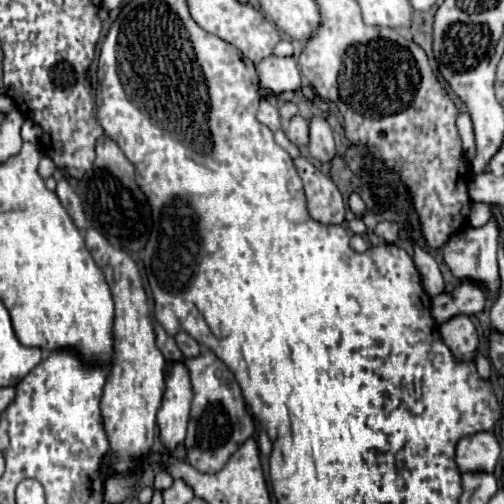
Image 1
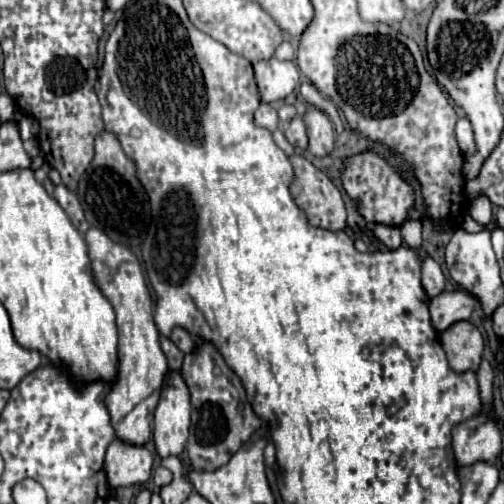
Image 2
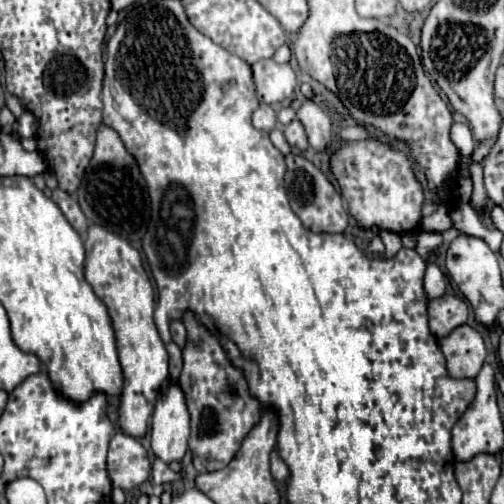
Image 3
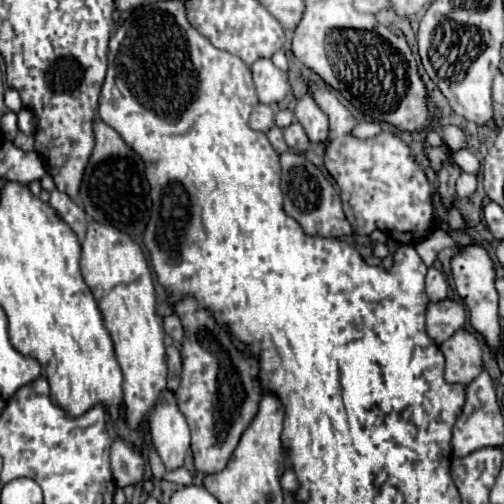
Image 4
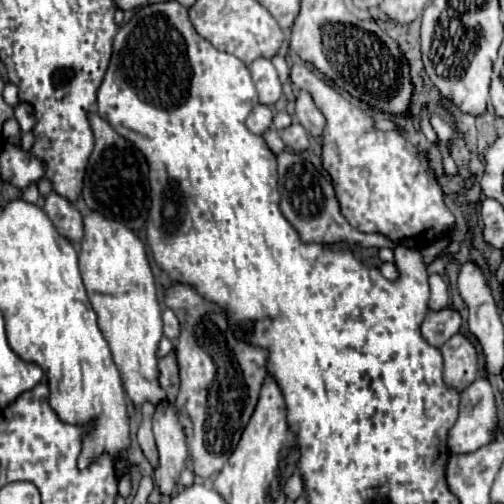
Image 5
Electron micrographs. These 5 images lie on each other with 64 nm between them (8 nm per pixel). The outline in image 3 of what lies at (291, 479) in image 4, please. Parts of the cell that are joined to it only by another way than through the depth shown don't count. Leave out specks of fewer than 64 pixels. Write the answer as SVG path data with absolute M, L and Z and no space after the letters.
M276 450L270 456L271 472L275 480L284 483L290 476L290 471Z

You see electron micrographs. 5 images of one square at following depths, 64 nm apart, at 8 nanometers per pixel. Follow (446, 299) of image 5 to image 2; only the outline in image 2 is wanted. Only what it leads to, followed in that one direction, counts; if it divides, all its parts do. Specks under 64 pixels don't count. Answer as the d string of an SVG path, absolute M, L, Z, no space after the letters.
M426 258L422 262L422 286L424 286L424 290L426 290L426 294L430 298L434 298L440 292L444 292L444 274L442 274L442 268L432 258Z

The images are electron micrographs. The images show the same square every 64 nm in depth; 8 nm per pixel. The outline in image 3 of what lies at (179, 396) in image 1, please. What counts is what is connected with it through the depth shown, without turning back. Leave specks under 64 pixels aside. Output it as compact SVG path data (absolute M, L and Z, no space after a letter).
M166 382L151 416L151 449L166 464L180 462L188 450L190 416L184 394L174 382Z

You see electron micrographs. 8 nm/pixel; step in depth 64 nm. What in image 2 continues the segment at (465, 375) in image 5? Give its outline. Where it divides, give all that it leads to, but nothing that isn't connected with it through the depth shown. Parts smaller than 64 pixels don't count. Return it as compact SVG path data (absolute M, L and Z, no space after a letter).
M462 320L440 334L442 348L454 372L478 372L484 354L484 340L476 326Z

